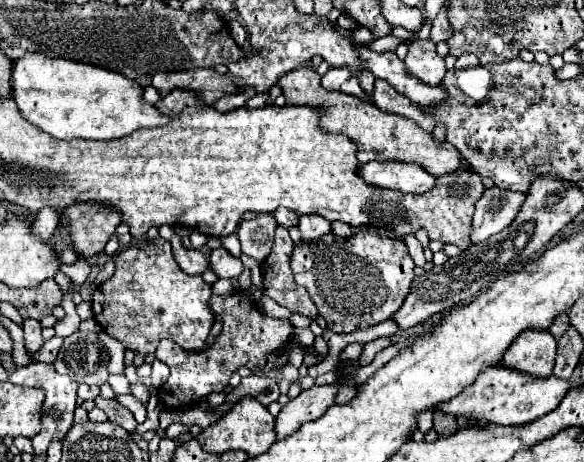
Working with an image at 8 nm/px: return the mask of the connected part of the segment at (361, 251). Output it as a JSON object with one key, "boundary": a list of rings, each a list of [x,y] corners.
{"boundary":[[[358,229],[350,239],[328,233],[312,245],[296,245],[292,253],[296,283],[306,287],[334,333],[352,333],[390,319],[410,291],[412,269],[414,261],[402,241],[380,237],[370,229]]]}

